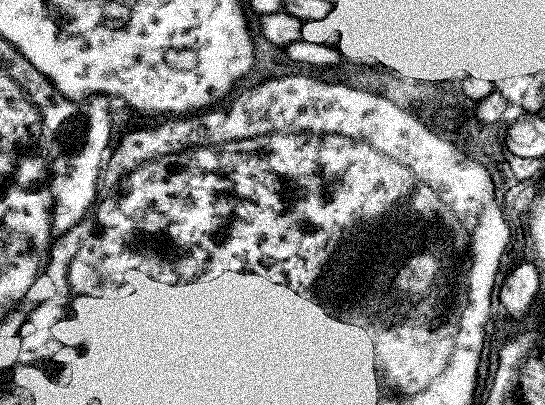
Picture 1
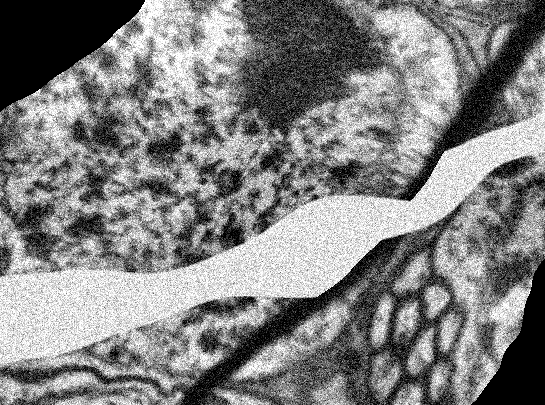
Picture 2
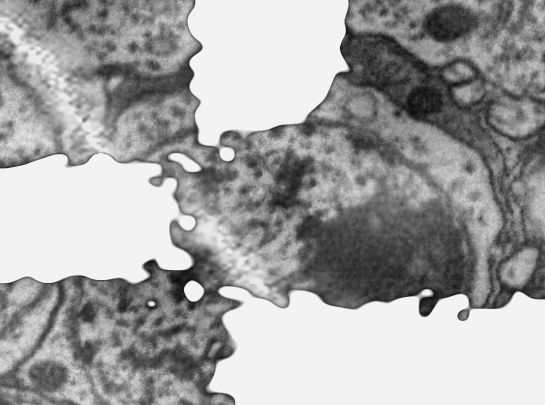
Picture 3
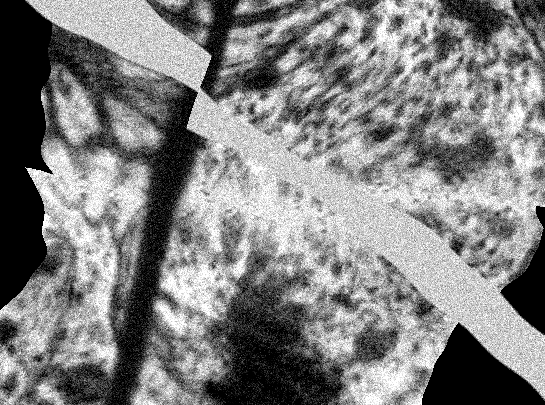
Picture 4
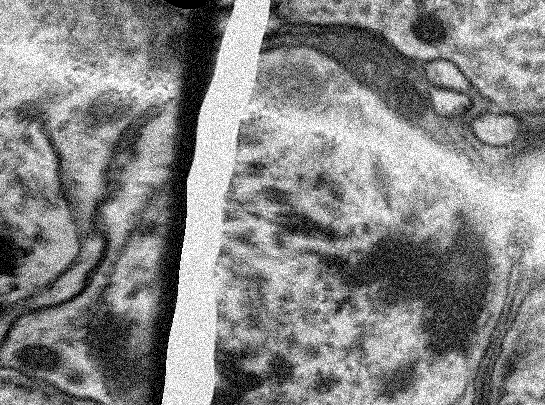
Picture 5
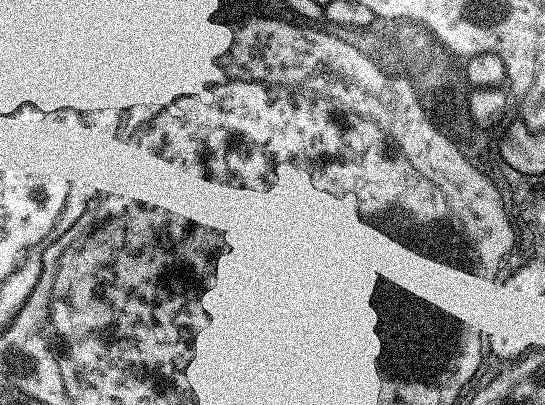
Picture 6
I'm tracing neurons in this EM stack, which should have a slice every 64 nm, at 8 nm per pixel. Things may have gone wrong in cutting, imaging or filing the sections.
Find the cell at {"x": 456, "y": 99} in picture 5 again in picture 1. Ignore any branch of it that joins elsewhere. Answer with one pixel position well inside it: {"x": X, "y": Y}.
{"x": 492, "y": 110}

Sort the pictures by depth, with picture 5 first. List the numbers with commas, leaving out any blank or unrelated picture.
5, 4, 2, 6, 3, 1

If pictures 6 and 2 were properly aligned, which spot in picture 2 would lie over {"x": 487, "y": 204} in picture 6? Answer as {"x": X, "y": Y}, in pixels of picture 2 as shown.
{"x": 426, "y": 43}

